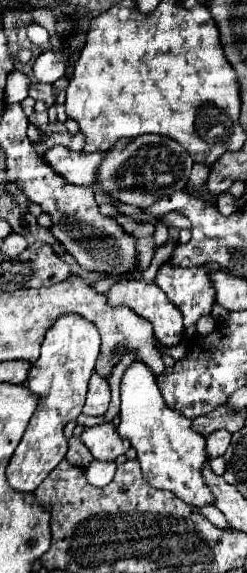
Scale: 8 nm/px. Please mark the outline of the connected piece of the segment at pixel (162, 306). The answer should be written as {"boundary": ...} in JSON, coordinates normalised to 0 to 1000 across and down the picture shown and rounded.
{"boundary":[[[543,487],[543,490],[478,490],[470,497],[453,497],[453,504],[437,508],[437,529],[453,536],[486,536],[510,532],[526,536],[543,546],[559,546],[567,553],[599,557],[623,567],[623,581],[632,592],[656,606],[704,606],[729,599],[737,585],[745,585],[745,567],[737,567],[737,550],[713,539],[713,532],[664,515],[664,508],[648,508],[648,501],[632,494],[591,494],[575,487]]]}

